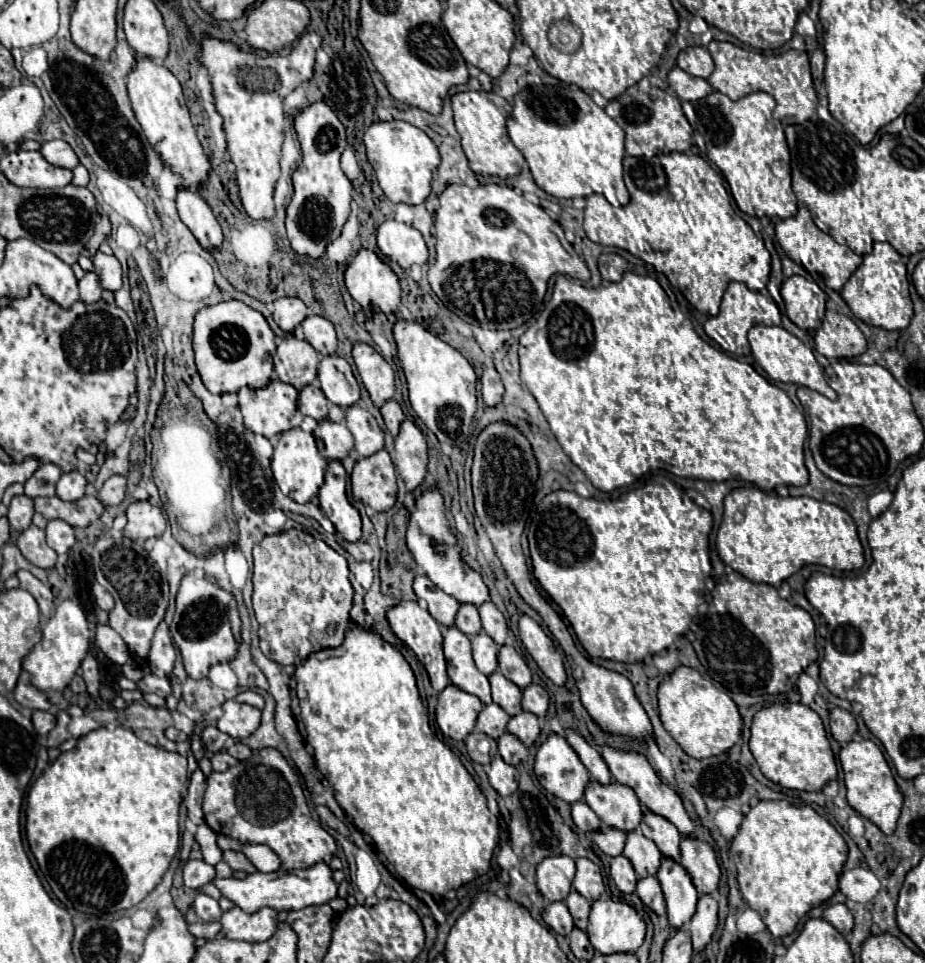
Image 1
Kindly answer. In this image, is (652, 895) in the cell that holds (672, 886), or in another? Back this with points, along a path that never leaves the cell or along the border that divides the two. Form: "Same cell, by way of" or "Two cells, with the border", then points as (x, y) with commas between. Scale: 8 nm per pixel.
Two cells, with the border (656, 876), (656, 878), (659, 880), (666, 901), (666, 914)

